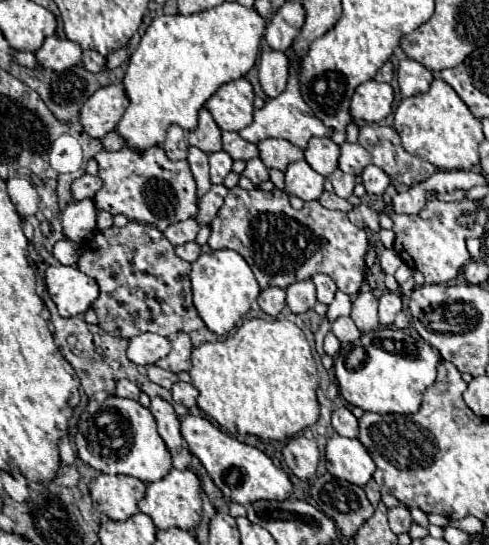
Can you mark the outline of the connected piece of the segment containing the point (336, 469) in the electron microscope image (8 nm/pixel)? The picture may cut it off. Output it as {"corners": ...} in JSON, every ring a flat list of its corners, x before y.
{"corners":[[334,434,326,444,326,470,332,476,348,480,356,486,364,486,372,478,376,466,356,438]]}

